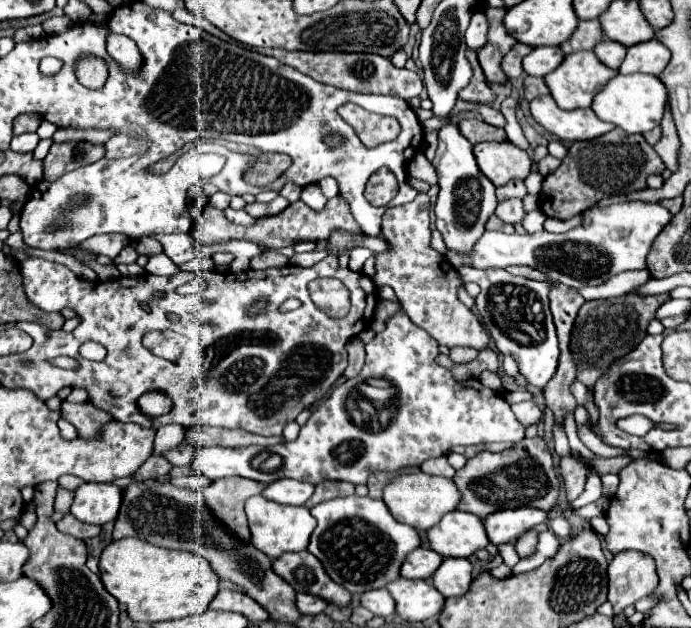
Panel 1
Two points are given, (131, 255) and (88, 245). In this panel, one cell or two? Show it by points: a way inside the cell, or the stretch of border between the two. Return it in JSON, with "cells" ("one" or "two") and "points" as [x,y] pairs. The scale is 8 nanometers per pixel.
{"cells":"two","points":[[113,259],[117,257],[117,255],[119,255],[119,253],[123,250],[123,247],[126,247],[128,244],[131,244]]}

